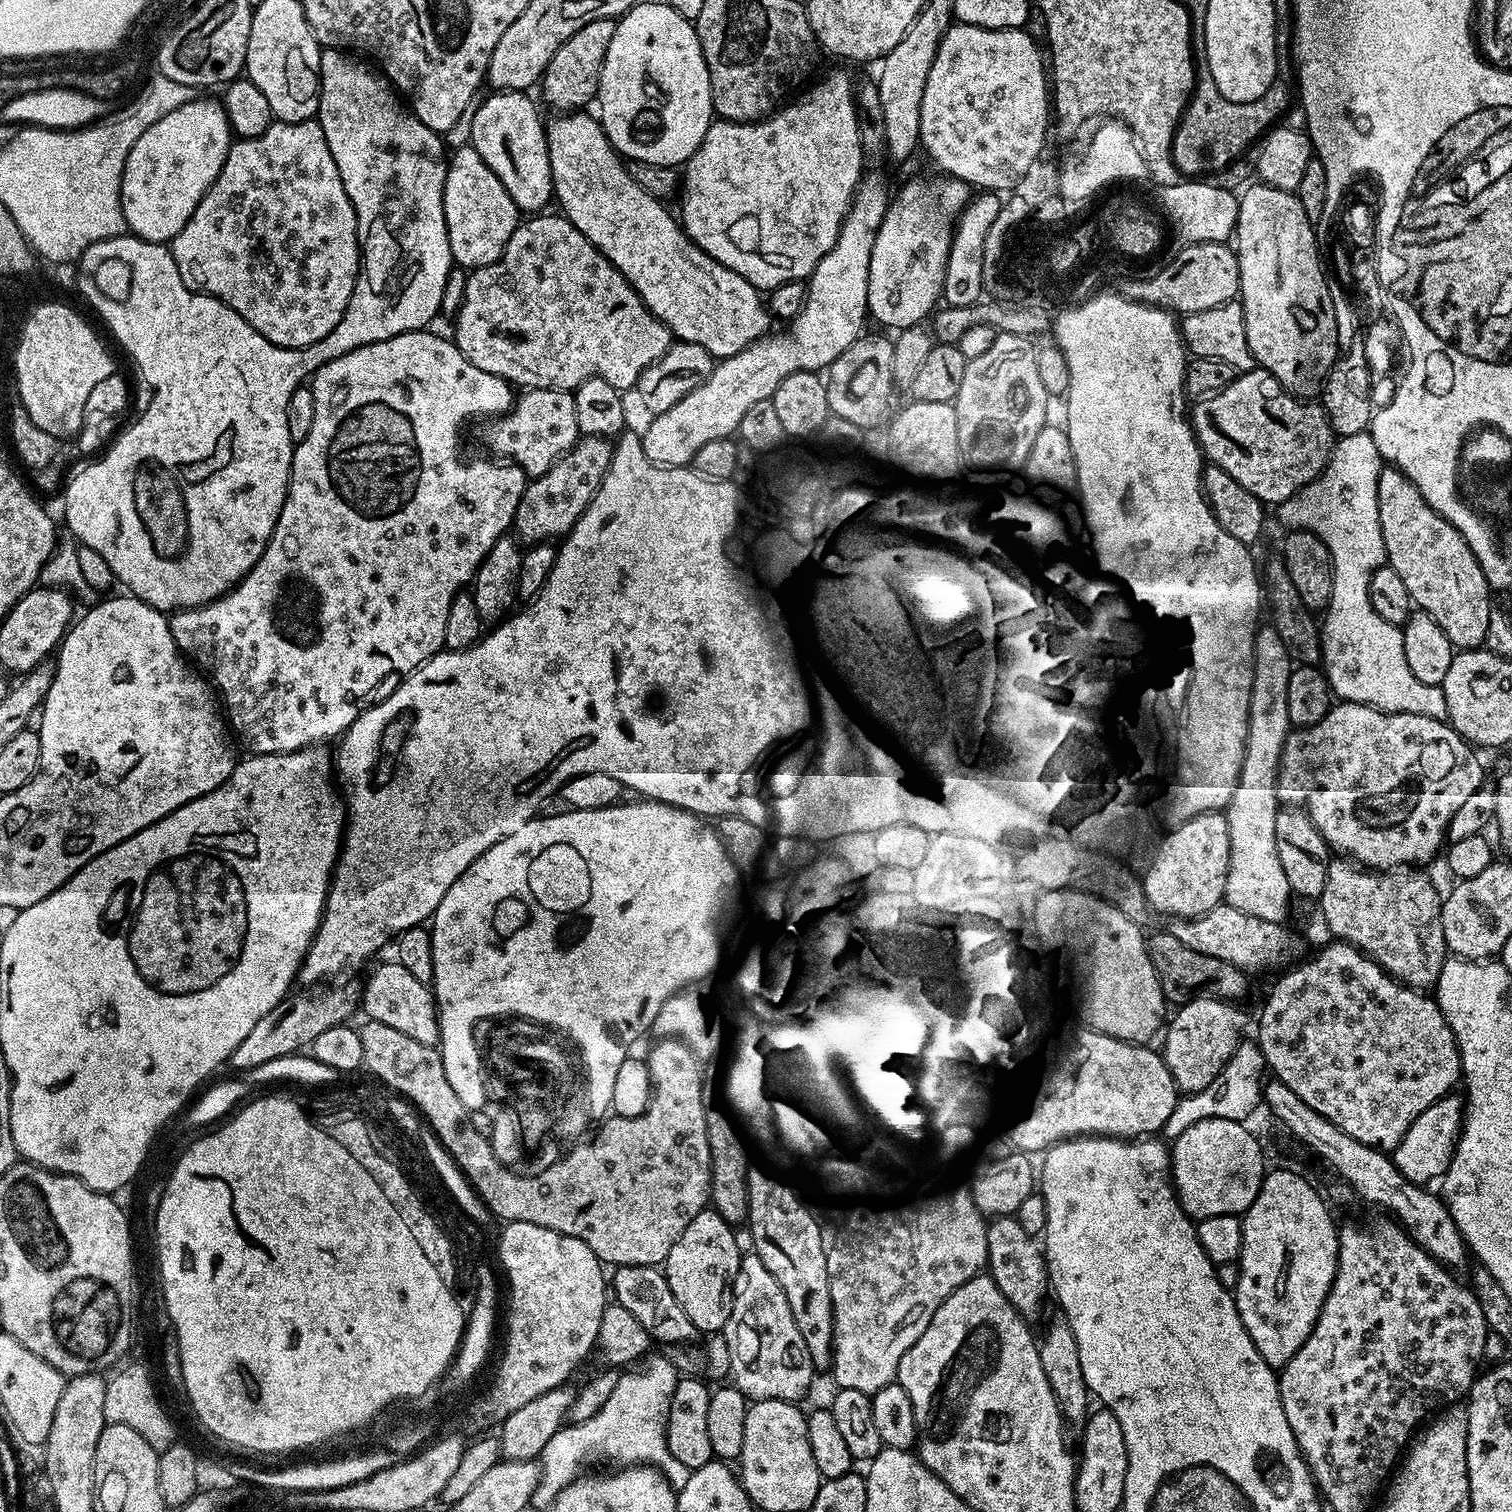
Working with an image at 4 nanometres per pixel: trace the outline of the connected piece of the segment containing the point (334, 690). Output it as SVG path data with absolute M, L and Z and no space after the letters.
M417 330L414 332L403 332L394 338L386 338L385 340L374 342L373 344L363 344L360 348L355 348L346 354L342 354L333 360L325 362L311 377L310 387L312 389L312 397L314 398L314 422L310 426L310 434L306 434L306 438L295 445L292 454L292 473L288 479L288 496L284 500L280 517L274 526L272 536L268 540L263 554L260 556L260 561L245 574L243 580L241 580L232 591L225 592L223 596L210 601L209 604L201 604L199 608L179 609L171 613L168 621L176 647L179 648L181 653L183 653L183 655L214 685L215 691L222 701L222 708L226 713L227 723L230 725L234 736L234 731L236 731L237 738L249 748L247 751L258 756L262 754L301 752L303 748L311 748L319 745L321 742L328 742L324 740L333 739L332 741L335 741L337 738L343 736L351 724L356 721L358 715L356 700L362 699L363 696L370 695L391 672L400 672L399 674L414 672L420 665L425 664L429 658L436 655L437 652L444 648L446 614L450 612L450 602L454 600L465 586L473 583L473 576L480 563L482 563L483 558L486 557L491 548L499 542L500 538L503 537L513 525L517 504L524 493L526 483L524 470L518 464L511 462L496 462L500 464L491 464L488 460L463 460L463 458L460 457L460 427L462 427L467 420L474 419L475 416L495 418L507 412L514 403L514 388L513 385L503 380L500 376L486 374L486 370L478 370L478 366L471 364L469 360L460 353L460 349L456 347L455 343L453 343L449 337L447 340L444 336L435 336L432 330Z

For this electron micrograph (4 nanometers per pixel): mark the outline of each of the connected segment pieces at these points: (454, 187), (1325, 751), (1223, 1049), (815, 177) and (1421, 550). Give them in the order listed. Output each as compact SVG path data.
M465 146L451 153L444 183L444 217L453 261L465 270L490 266L506 250L510 234L522 219L514 198L498 182L498 174L482 162L475 148Z
M1349 700L1336 702L1326 714L1326 718L1322 718L1322 722L1309 728L1296 728L1289 735L1284 744L1284 759L1280 762L1280 799L1285 805L1302 808L1308 813L1314 824L1318 826L1322 838L1326 838L1328 847L1332 849L1333 853L1343 854L1369 870L1399 870L1415 864L1424 866L1427 860L1435 858L1436 851L1440 847L1440 851L1445 847L1448 823L1452 821L1454 814L1458 814L1462 802L1466 802L1466 798L1470 798L1470 794L1474 794L1485 783L1484 768L1475 754L1477 755L1473 745L1463 740L1452 729L1452 725L1444 720L1435 720L1422 714L1383 712L1369 704L1359 704Z
M1189 999L1185 1004L1188 1005L1177 1014L1173 1024L1171 1021L1163 1040L1168 1047L1168 1069L1172 1071L1177 1088L1181 1093L1195 1094L1209 1091L1236 1057L1242 1047L1240 1039L1244 1036L1248 1016L1240 1006L1227 1000Z
M832 72L829 76L822 77L801 100L796 100L793 104L787 104L777 107L775 112L765 116L763 120L745 122L723 118L713 119L698 146L698 150L689 158L686 167L683 169L682 187L678 192L678 197L680 196L678 219L684 233L702 251L710 254L710 258L722 262L722 266L734 270L734 274L742 274L742 278L746 278L746 282L750 282L761 290L771 290L782 286L786 282L794 282L795 280L807 281L814 270L814 266L818 266L821 258L834 246L842 222L848 213L848 207L852 204L852 195L855 194L857 186L860 185L862 173L865 171L866 157L864 147L860 141L860 131L858 130L860 117L854 99L854 80L851 80L846 73Z
M1391 466L1380 469L1378 516L1387 567L1398 570L1413 605L1446 630L1453 649L1479 649L1490 627L1494 593L1466 538L1430 507L1410 478Z

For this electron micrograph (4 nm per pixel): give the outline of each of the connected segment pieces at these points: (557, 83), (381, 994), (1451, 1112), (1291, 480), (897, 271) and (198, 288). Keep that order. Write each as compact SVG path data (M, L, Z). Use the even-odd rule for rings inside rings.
M595 20L582 30L578 30L569 40L561 46L550 58L542 77L544 84L544 100L555 111L560 114L567 114L583 109L597 99L600 90L600 71L606 58L606 50L610 50L610 38L614 38L614 30L617 21Z
M395 962L380 964L362 984L362 1012L374 1022L382 1022L406 1034L406 1038L414 1038L414 1042L439 1045L440 1020L436 1016L436 997L429 985L418 982L406 970L406 966Z
M1449 1094L1434 1102L1434 1106L1426 1106L1426 1110L1422 1110L1422 1114L1414 1118L1402 1142L1398 1142L1398 1146L1390 1153L1404 1178L1421 1186L1428 1186L1431 1185L1431 1180L1439 1181L1445 1176L1456 1153L1456 1143L1460 1141L1465 1111L1465 1101L1461 1097L1459 1100L1456 1094Z
M1259 366L1252 369L1251 372L1242 372L1237 375L1237 378L1230 386L1226 386L1220 392L1215 392L1213 396L1205 396L1197 399L1190 408L1190 419L1192 428L1196 431L1196 439L1199 440L1201 449L1209 461L1215 467L1226 470L1226 474L1230 474L1230 478L1234 478L1246 490L1250 490L1250 494L1254 494L1260 503L1265 506L1279 506L1286 503L1295 492L1301 492L1305 486L1312 480L1317 480L1321 472L1327 466L1329 460L1332 459L1332 449L1338 439L1335 432L1332 431L1332 424L1328 420L1328 415L1324 412L1323 407L1319 403L1308 404L1312 402L1305 402L1303 399L1297 398L1291 392L1286 392L1273 376L1266 371L1265 368Z
M947 174L935 175L916 176L913 180L906 181L897 192L895 189L886 214L882 218L882 226L878 226L878 238L874 238L874 250L870 250L868 314L873 321L876 319L878 323L885 324L893 330L909 328L927 321L941 303L952 233L956 219L960 217L960 211L967 206L970 199L970 186L967 182Z
M313 118L293 124L273 122L258 138L237 139L226 154L226 162L218 178L210 186L210 190L206 190L202 202L198 202L190 222L186 222L186 226L182 226L180 233L170 241L170 251L182 282L191 292L203 292L206 296L218 298L243 320L250 322L250 326L254 326L254 330L258 330L262 338L274 342L279 348L308 348L314 342L326 338L326 334L330 334L334 326L338 326L350 302L350 294L354 294L356 277L360 275L362 240L358 235L354 206L346 194L346 186L342 186L334 154L330 154L330 146L326 146L326 134L322 134L319 119Z

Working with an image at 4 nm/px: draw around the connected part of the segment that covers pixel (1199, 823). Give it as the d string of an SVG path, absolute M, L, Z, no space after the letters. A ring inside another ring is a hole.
M1217 810L1196 816L1173 828L1176 829L1169 834L1168 845L1159 849L1151 869L1152 877L1147 877L1148 903L1153 909L1165 912L1168 918L1199 918L1213 912L1226 900L1228 872L1232 869L1232 838L1228 818L1223 811Z

